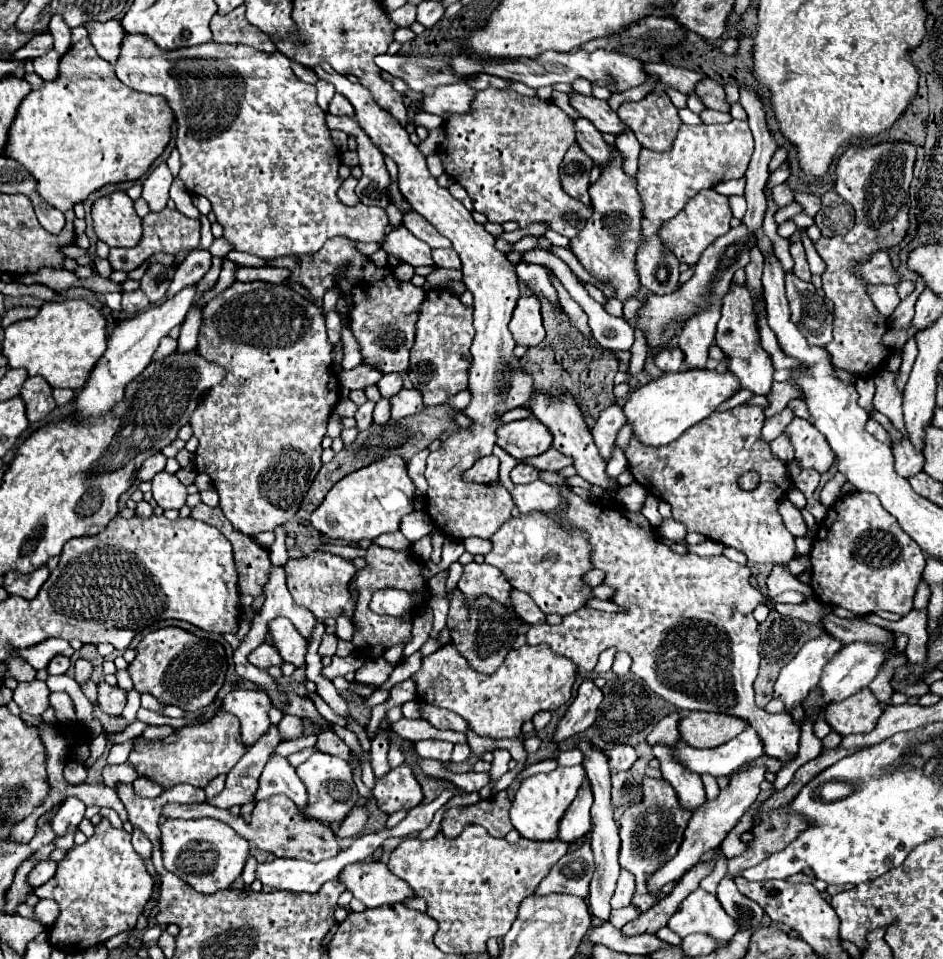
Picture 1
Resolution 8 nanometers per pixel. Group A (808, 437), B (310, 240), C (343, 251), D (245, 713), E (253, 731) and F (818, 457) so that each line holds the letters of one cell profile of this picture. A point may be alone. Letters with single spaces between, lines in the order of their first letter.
A F
B
C
D E

